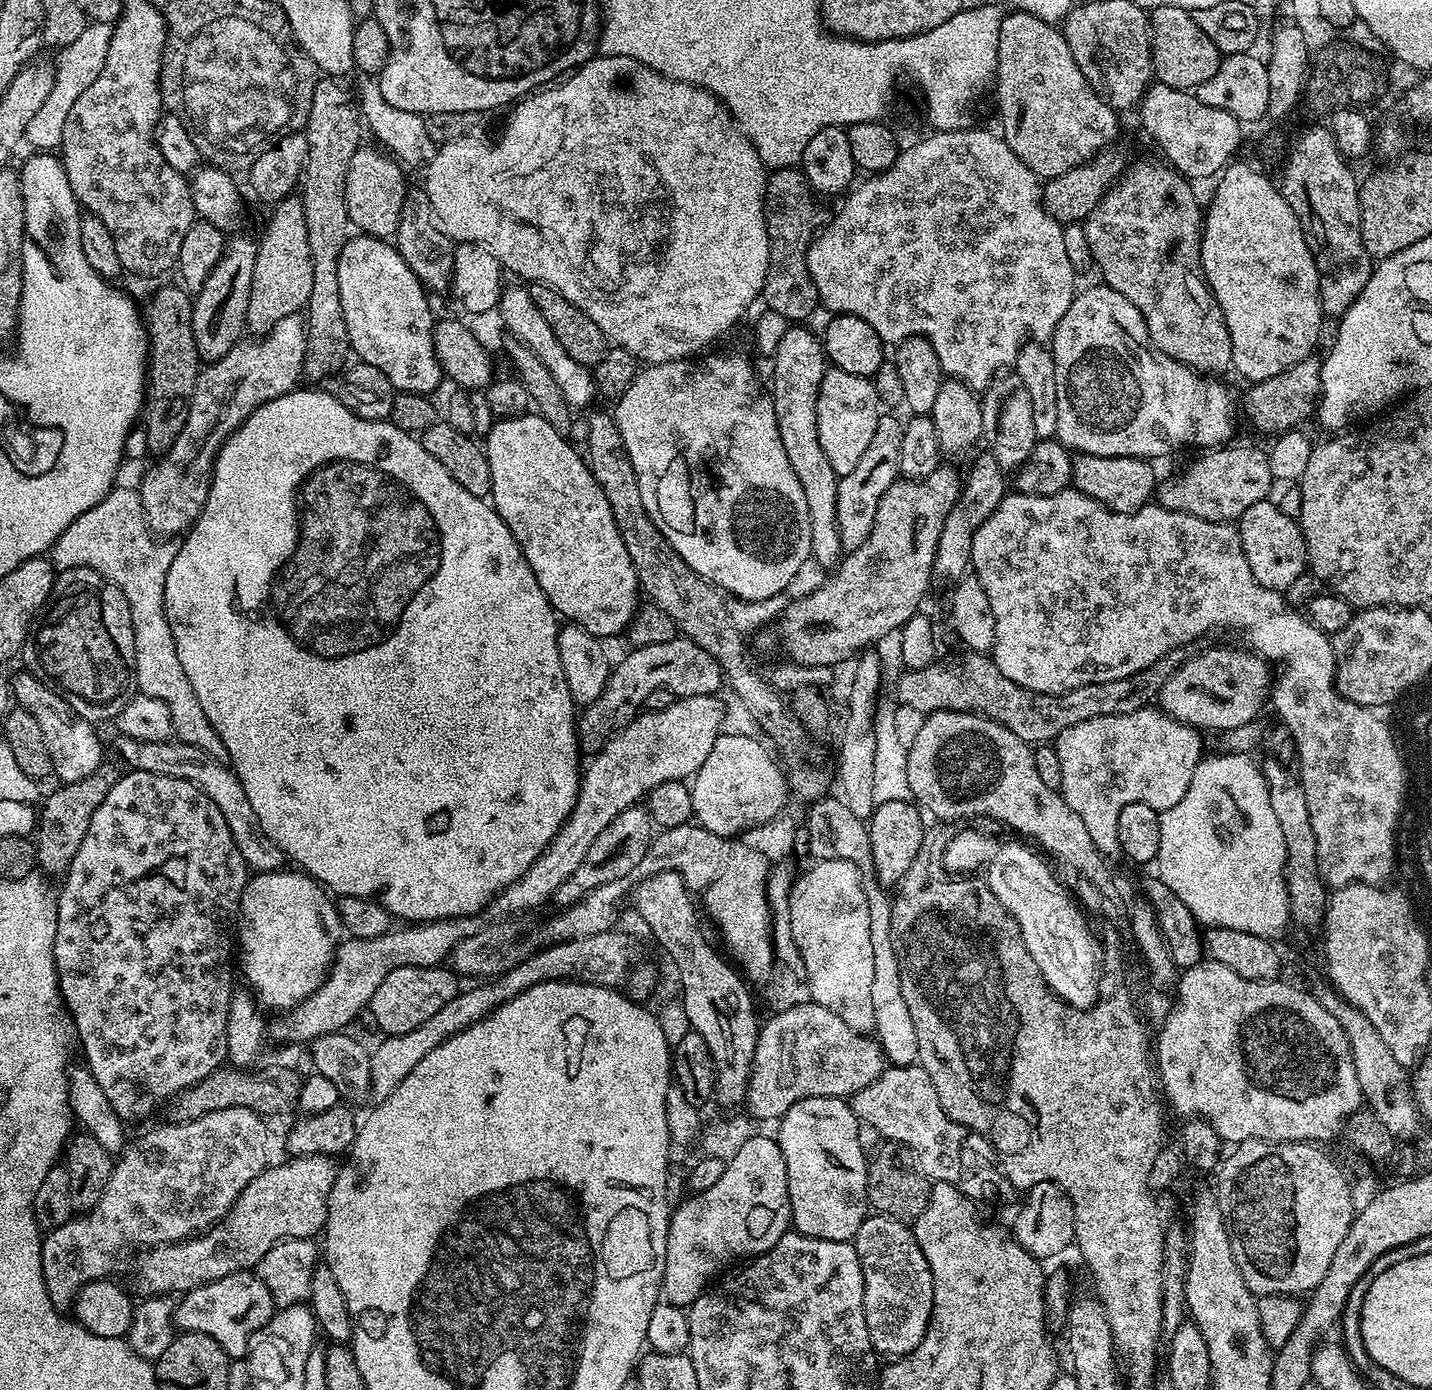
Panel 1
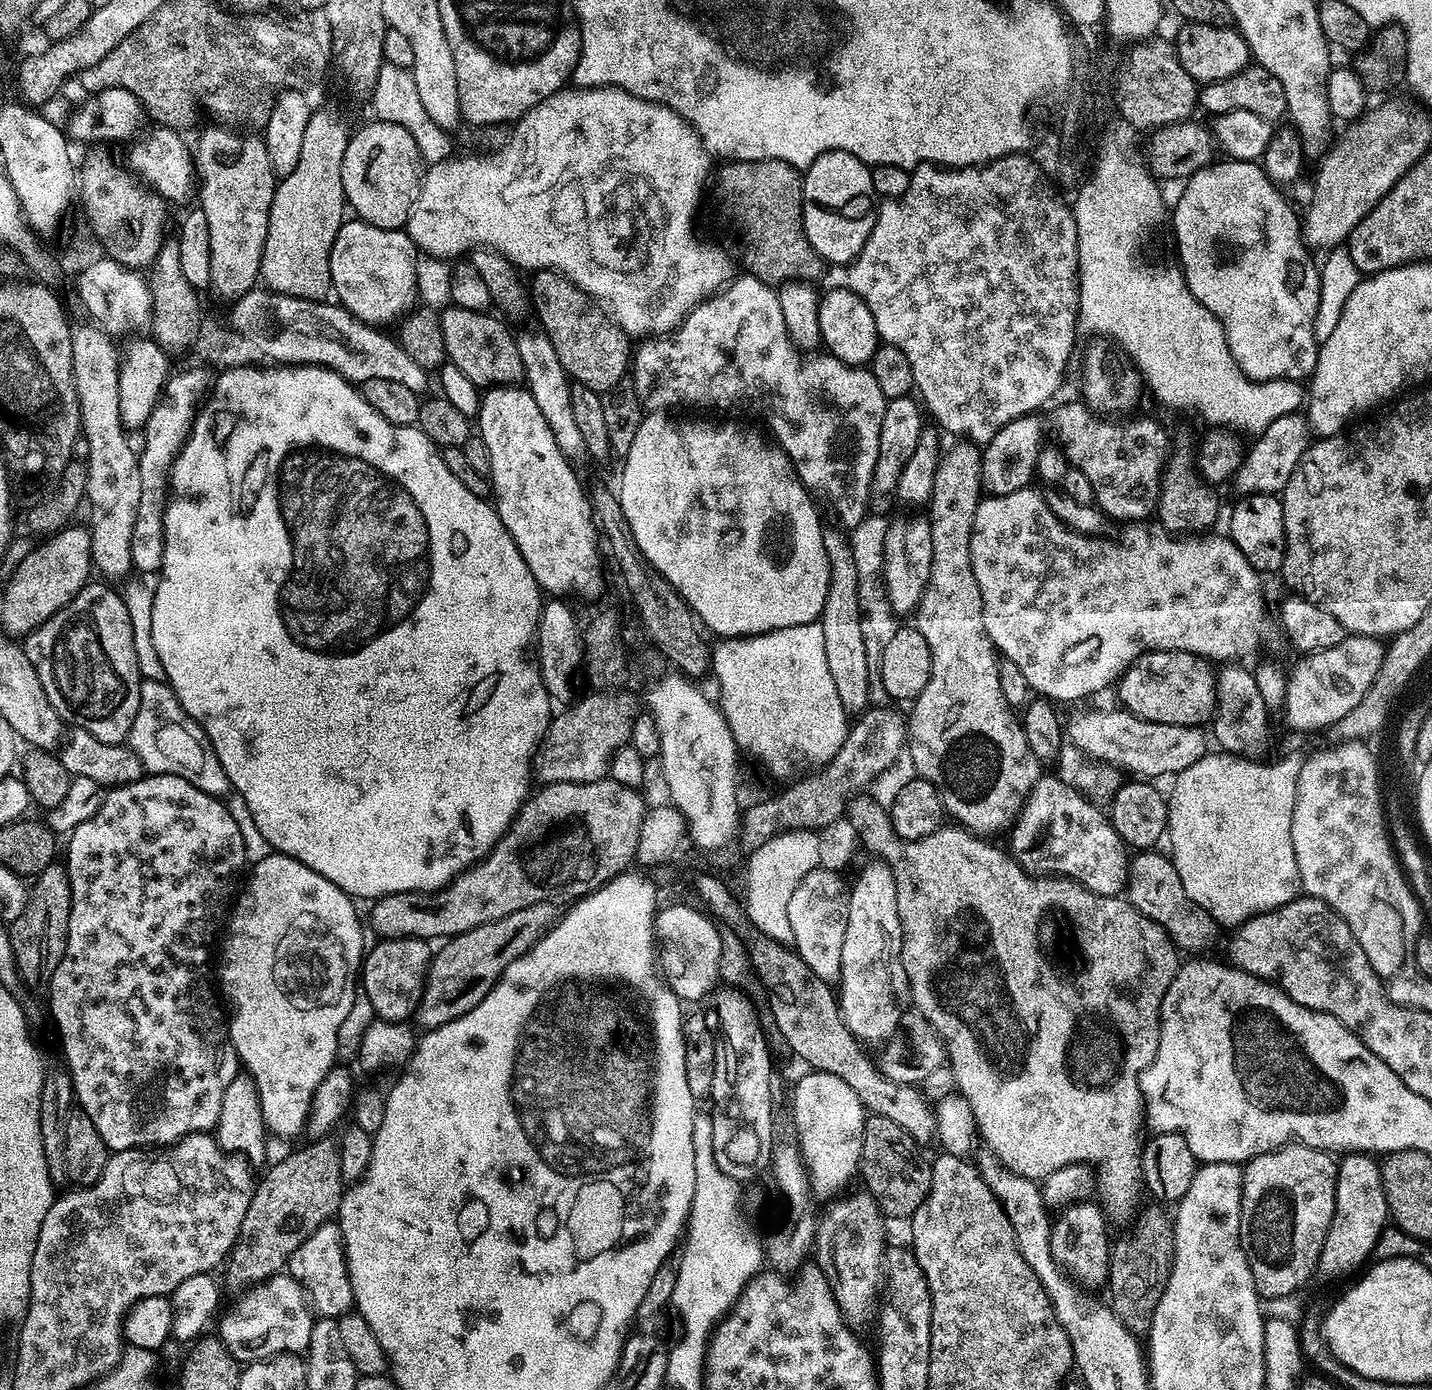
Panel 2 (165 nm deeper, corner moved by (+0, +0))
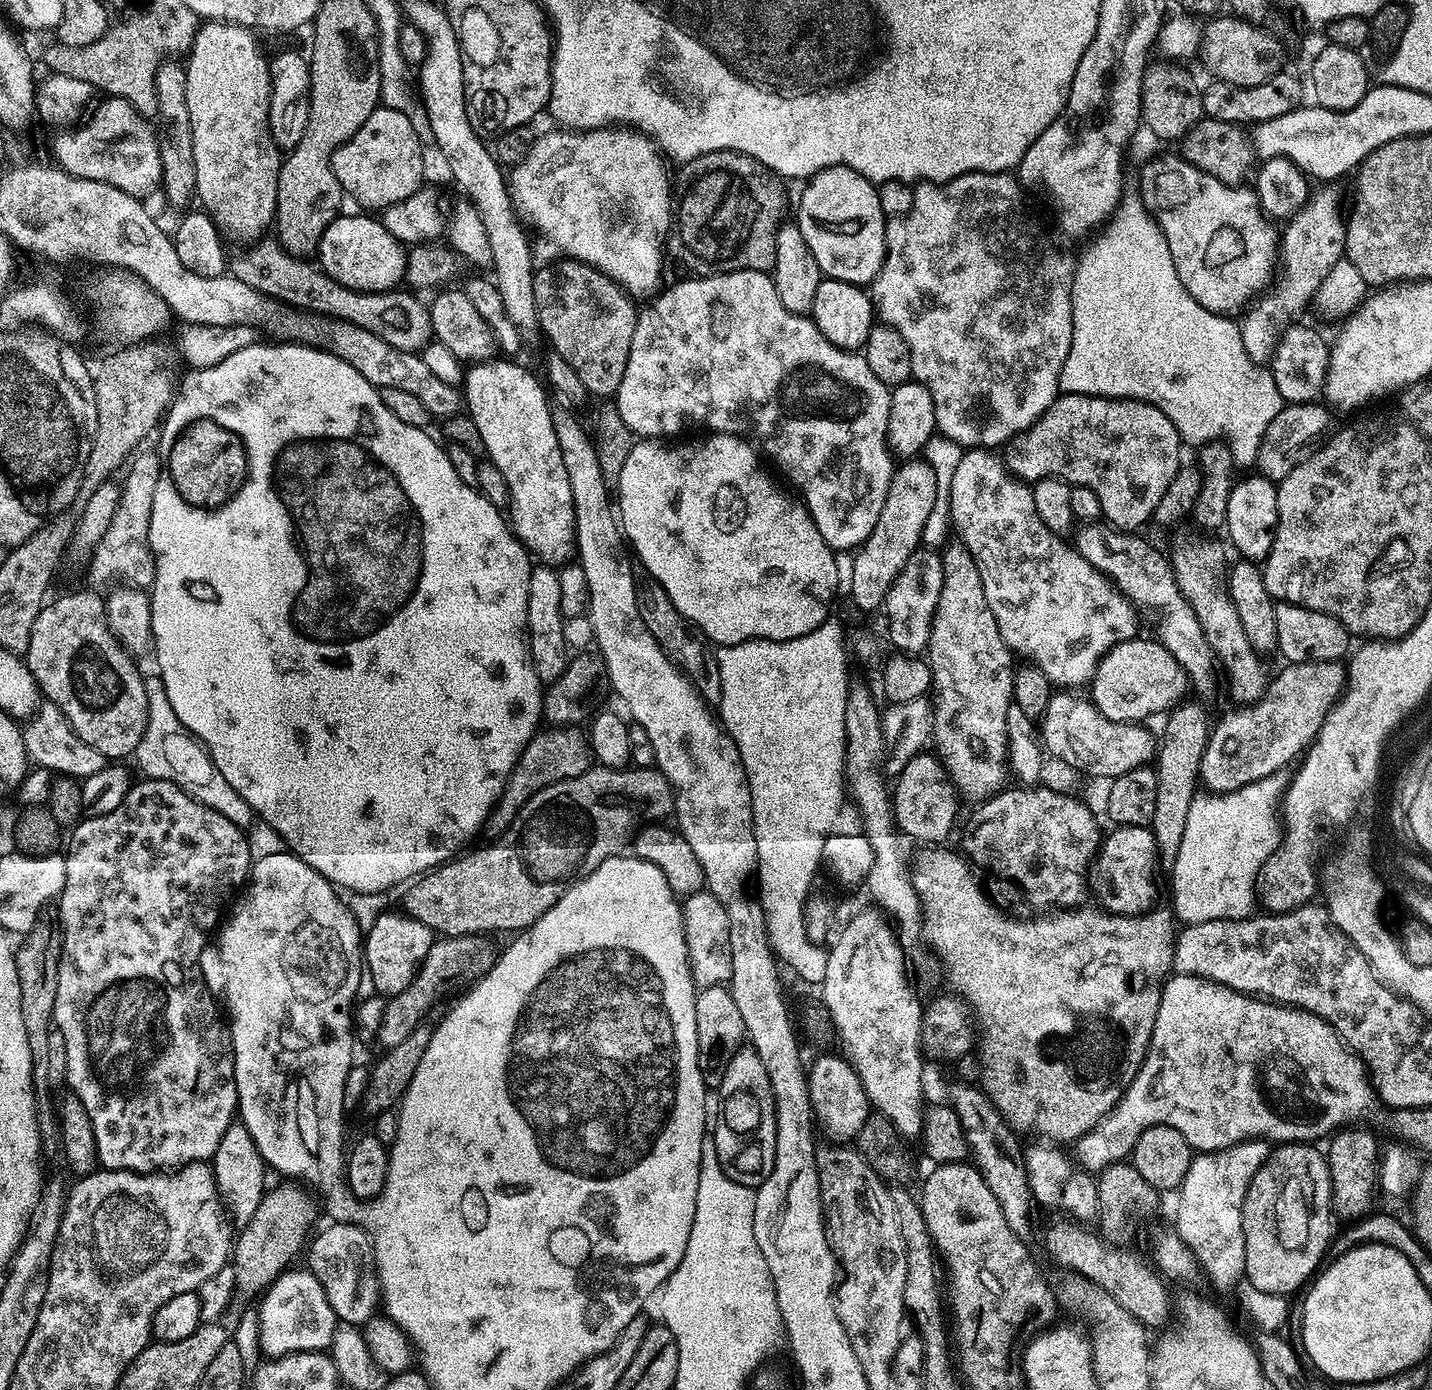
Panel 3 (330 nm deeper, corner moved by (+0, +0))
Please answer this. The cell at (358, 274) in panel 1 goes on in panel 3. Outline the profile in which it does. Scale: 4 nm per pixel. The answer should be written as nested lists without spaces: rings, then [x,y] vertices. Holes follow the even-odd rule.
[[[341,214],[337,216],[334,222],[330,222],[330,226],[326,226],[326,230],[320,239],[320,247],[318,249],[319,267],[324,272],[338,282],[342,282],[342,286],[346,286],[350,290],[358,290],[359,292],[391,292],[397,287],[396,283],[404,280],[404,265],[406,263],[406,248],[399,240],[394,238],[394,234],[390,234],[390,230],[386,230],[386,226],[379,219],[376,220],[375,215],[364,214],[368,216],[347,216]]]

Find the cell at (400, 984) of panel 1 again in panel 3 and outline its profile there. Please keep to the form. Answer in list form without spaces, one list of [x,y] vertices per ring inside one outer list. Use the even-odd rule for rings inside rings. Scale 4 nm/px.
[[[396,912],[382,913],[362,940],[362,963],[370,968],[377,993],[385,998],[400,995],[418,974],[433,939],[433,932],[415,917],[399,916]]]

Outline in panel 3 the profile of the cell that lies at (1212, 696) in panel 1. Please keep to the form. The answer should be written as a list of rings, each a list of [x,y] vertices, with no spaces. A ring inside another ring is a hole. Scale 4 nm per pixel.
[[[1155,638],[1140,639],[1123,640],[1122,643],[1111,648],[1100,660],[1100,665],[1097,666],[1096,673],[1090,681],[1092,703],[1096,705],[1102,715],[1115,720],[1118,724],[1144,722],[1147,721],[1147,716],[1152,716],[1155,712],[1167,713],[1185,699],[1184,691],[1189,691],[1190,688],[1188,675],[1182,670],[1182,666],[1178,666],[1178,662],[1170,654],[1170,650],[1163,648],[1160,641]]]

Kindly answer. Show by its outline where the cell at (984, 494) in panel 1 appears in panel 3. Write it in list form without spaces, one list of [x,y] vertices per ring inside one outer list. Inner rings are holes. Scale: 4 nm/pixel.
[[[1066,392],[1056,397],[1025,432],[1002,448],[1008,471],[1018,480],[1054,478],[1089,488],[1102,502],[1102,517],[1111,527],[1129,534],[1151,521],[1166,486],[1182,466],[1182,441],[1174,422],[1143,400],[1114,400]]]

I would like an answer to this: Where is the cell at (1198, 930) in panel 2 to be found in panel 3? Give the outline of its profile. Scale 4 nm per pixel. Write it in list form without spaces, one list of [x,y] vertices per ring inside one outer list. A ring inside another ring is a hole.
[[[1116,826],[1113,832],[1103,837],[1094,861],[1094,870],[1088,873],[1088,884],[1096,884],[1096,892],[1100,895],[1099,907],[1105,912],[1117,916],[1139,916],[1151,909],[1156,900],[1156,876],[1158,877],[1157,854],[1155,838],[1152,837],[1151,827],[1145,826]]]

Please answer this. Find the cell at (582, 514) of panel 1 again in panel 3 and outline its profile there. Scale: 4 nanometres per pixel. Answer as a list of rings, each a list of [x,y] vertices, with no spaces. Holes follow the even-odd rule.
[[[500,359],[504,360],[473,363],[465,371],[462,400],[467,415],[482,433],[482,442],[486,442],[487,459],[502,470],[502,478],[510,486],[510,510],[514,512],[510,524],[515,539],[533,557],[541,556],[545,565],[561,566],[574,556],[576,519],[570,478],[562,462],[558,434],[554,434],[553,409],[548,408],[549,393],[541,381],[540,385],[522,365],[512,361],[515,359]]]

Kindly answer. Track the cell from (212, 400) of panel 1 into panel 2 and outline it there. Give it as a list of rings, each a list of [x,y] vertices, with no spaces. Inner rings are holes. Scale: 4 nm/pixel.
[[[196,366],[196,369],[189,374],[185,380],[169,379],[164,386],[164,391],[160,397],[160,402],[155,410],[150,414],[150,418],[142,429],[144,435],[144,449],[139,449],[140,473],[142,474],[142,502],[138,502],[138,518],[134,522],[134,538],[132,539],[132,563],[135,571],[159,573],[164,561],[164,510],[168,506],[170,499],[170,477],[172,475],[172,463],[176,460],[176,455],[184,447],[184,441],[188,439],[189,432],[192,431],[192,424],[196,420],[196,413],[205,399],[210,388],[210,376],[203,372],[205,369]]]

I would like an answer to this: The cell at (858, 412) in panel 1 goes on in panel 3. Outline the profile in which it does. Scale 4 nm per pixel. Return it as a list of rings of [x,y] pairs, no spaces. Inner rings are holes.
[[[742,270],[704,274],[701,280],[684,280],[673,288],[666,288],[655,297],[656,304],[650,305],[649,308],[641,307],[636,317],[634,342],[630,342],[630,358],[626,358],[626,374],[622,374],[622,386],[618,386],[614,397],[622,421],[636,438],[668,438],[664,436],[676,436],[683,428],[692,428],[695,424],[705,424],[706,427],[712,428],[708,430],[716,434],[732,434],[737,431],[736,420],[743,418],[747,408],[752,412],[760,412],[767,400],[773,400],[776,403],[776,421],[772,424],[772,433],[764,440],[764,448],[768,451],[769,458],[784,471],[785,478],[800,491],[799,499],[814,518],[818,534],[826,538],[831,548],[840,554],[847,548],[859,549],[864,540],[870,538],[870,530],[874,530],[875,524],[878,523],[878,514],[882,514],[882,502],[886,502],[886,494],[890,490],[894,473],[894,463],[892,464],[894,456],[888,447],[888,419],[892,397],[889,385],[883,384],[875,376],[874,370],[870,370],[870,366],[859,351],[847,352],[844,348],[834,346],[820,333],[818,326],[807,315],[786,310],[786,306],[782,306],[782,298],[778,298],[778,290],[772,277],[767,272]]]

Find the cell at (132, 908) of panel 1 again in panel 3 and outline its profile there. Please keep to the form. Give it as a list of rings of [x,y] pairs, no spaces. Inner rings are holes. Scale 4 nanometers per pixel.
[[[147,778],[141,781],[141,784],[136,782],[131,785],[117,809],[101,816],[89,815],[71,829],[69,836],[72,837],[69,840],[67,837],[65,888],[58,899],[62,947],[58,962],[54,1024],[66,1042],[67,1087],[80,1099],[82,1106],[86,1106],[86,1114],[90,1114],[92,1119],[97,1161],[105,1169],[114,1172],[160,1174],[165,1170],[185,1168],[188,1164],[211,1161],[218,1150],[218,1142],[222,1142],[222,1134],[226,1134],[238,1112],[232,1030],[218,1007],[216,997],[204,985],[200,959],[210,940],[208,931],[221,923],[234,897],[247,885],[254,861],[250,858],[245,829],[234,826],[230,818],[222,818],[218,810],[210,810],[210,806],[190,798],[190,794],[170,782]]]

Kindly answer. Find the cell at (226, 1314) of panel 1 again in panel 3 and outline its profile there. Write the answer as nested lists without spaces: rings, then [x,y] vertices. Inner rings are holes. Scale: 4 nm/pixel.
[[[303,1267],[284,1270],[263,1293],[264,1302],[259,1303],[260,1313],[260,1351],[265,1357],[275,1358],[288,1356],[291,1352],[322,1352],[332,1347],[334,1330],[338,1323],[334,1310],[326,1298],[326,1290],[322,1290],[322,1282],[310,1270]]]

